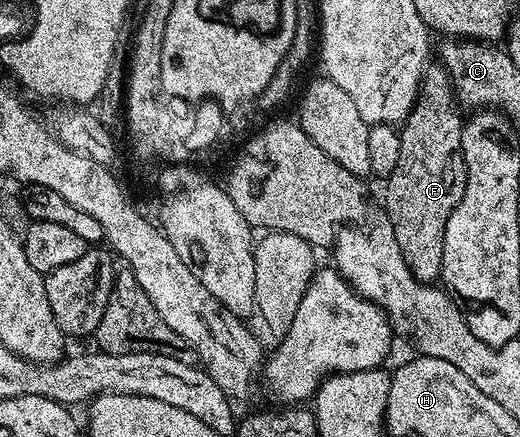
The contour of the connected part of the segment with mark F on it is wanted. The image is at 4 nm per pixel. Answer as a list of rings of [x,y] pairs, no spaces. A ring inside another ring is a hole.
[[[439,63],[428,64],[423,71],[423,84],[419,86],[419,98],[415,100],[415,106],[412,107],[410,115],[407,116],[406,121],[402,122],[401,128],[398,130],[400,154],[397,155],[397,167],[393,167],[393,171],[385,179],[385,185],[387,185],[387,210],[385,210],[385,216],[393,227],[393,235],[397,235],[397,247],[401,247],[401,255],[405,255],[405,263],[409,267],[409,271],[413,271],[413,275],[418,281],[435,283],[440,280],[443,272],[443,252],[445,251],[445,227],[449,223],[449,215],[453,215],[457,203],[461,203],[461,195],[465,195],[467,164],[463,158],[463,148],[461,147],[464,118],[462,116],[459,117],[459,112],[461,112],[461,109],[457,104],[455,90],[451,88],[451,77],[448,75],[447,70]]]

